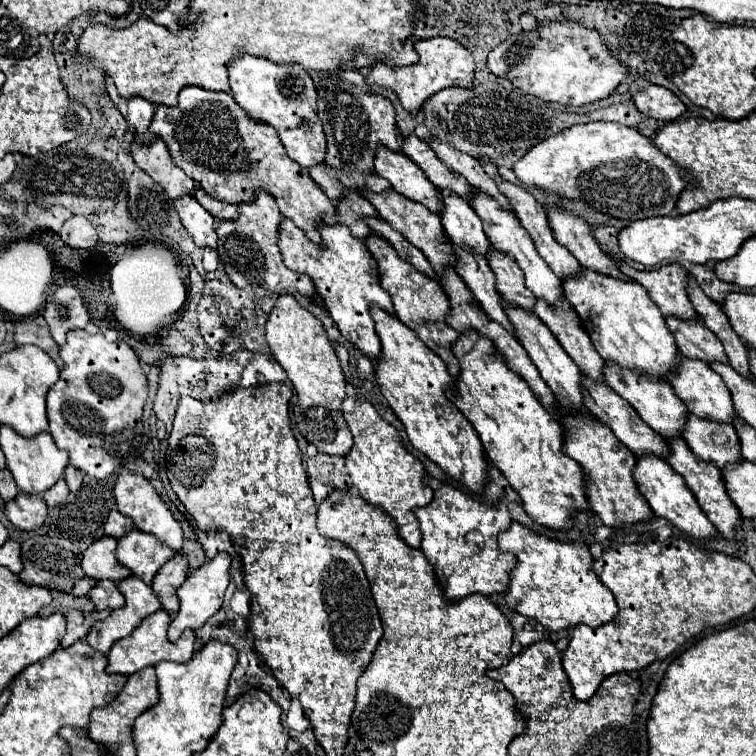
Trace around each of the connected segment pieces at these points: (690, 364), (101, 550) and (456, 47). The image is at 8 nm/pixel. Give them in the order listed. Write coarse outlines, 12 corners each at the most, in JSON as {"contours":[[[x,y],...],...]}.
{"contours":[[[683,357],[669,375],[693,415],[737,419],[729,389],[707,363]],[[103,537],[83,553],[81,567],[97,581],[127,579],[115,559],[117,539]],[[449,37],[415,41],[419,61],[375,63],[367,85],[409,113],[445,87],[473,87],[475,61]]]}

